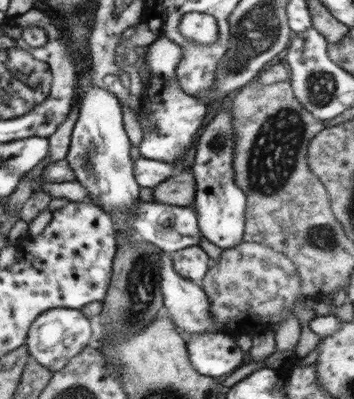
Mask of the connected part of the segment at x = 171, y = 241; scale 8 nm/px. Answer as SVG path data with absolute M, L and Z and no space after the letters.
M140 199L137 205L131 209L129 226L137 232L138 237L151 244L155 244L162 251L172 254L175 251L187 248L188 246L199 245L202 234L199 231L197 214L192 207L170 206L154 201L146 202Z

